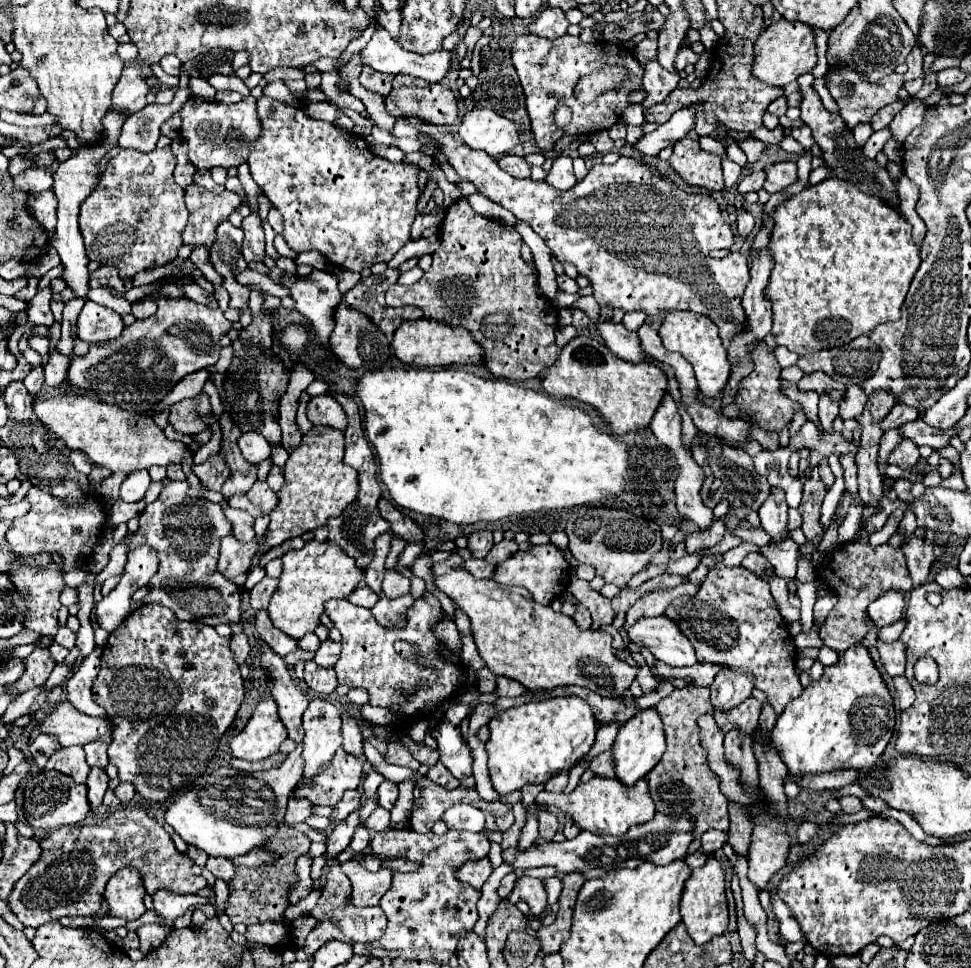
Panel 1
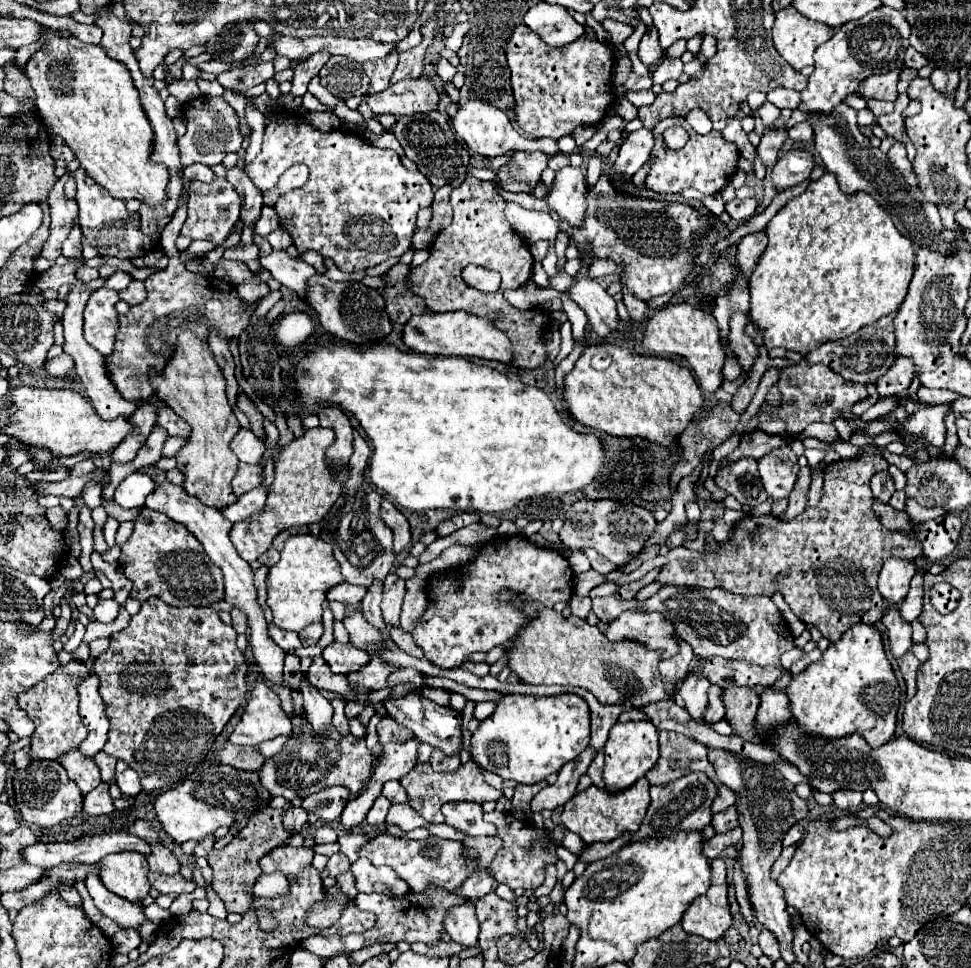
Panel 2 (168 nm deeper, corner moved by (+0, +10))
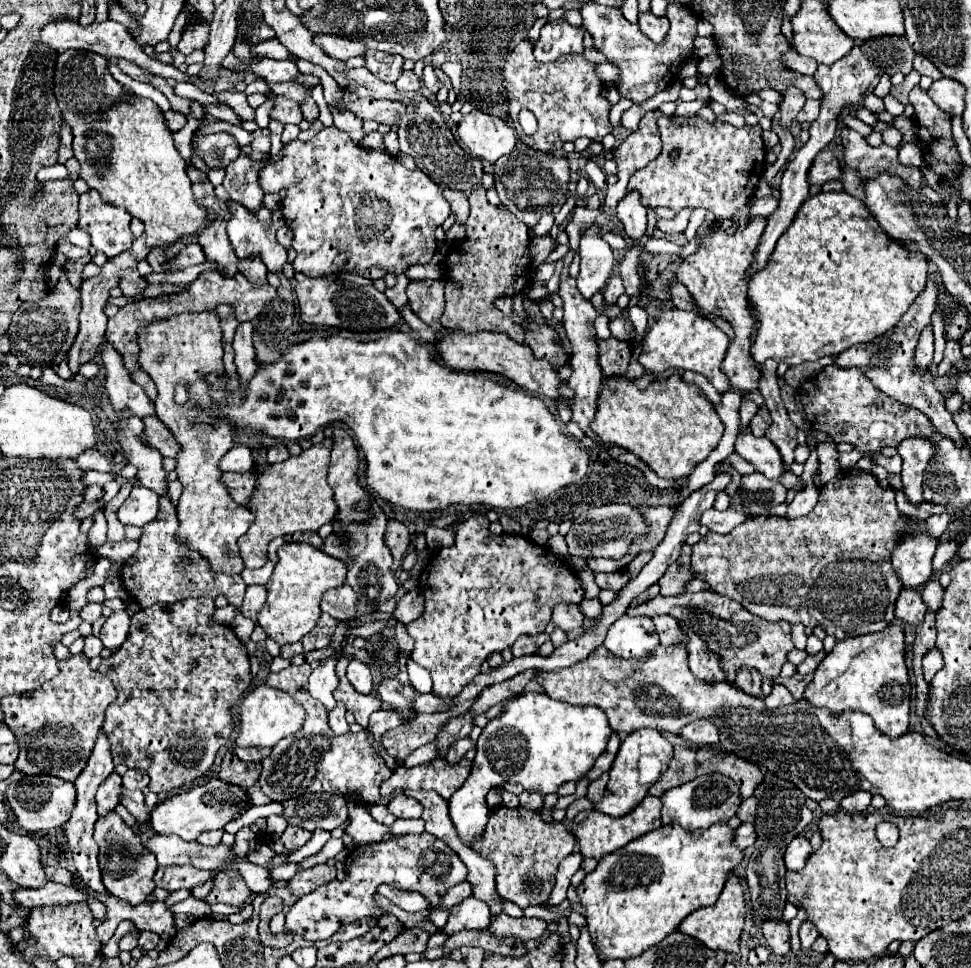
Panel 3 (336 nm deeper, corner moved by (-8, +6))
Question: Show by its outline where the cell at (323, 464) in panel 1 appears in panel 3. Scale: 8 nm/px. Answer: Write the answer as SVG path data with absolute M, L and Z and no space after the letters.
M324 438L322 444L310 446L308 450L302 450L302 454L298 458L288 458L282 464L272 464L270 468L264 470L264 474L258 474L258 482L256 482L256 492L252 494L252 500L246 504L250 508L250 512L256 516L254 524L250 526L250 530L238 540L240 546L240 556L244 560L246 568L260 568L264 566L264 562L268 560L268 544L272 538L276 536L286 536L292 532L316 532L320 526L328 524L334 520L338 508L334 504L334 492L326 482L326 474L328 474L328 464L330 464L330 450L332 450L332 440Z

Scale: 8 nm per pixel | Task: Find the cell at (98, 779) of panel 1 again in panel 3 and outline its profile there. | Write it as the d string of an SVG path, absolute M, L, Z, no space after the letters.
M110 812L108 816L98 818L94 840L100 846L98 860L100 860L102 884L106 886L106 890L112 896L116 896L116 898L120 898L132 906L142 904L146 900L146 896L152 894L152 890L154 890L152 876L158 868L156 858L144 848L142 838L138 834L134 834L134 830L130 826L126 826L124 820L116 812Z

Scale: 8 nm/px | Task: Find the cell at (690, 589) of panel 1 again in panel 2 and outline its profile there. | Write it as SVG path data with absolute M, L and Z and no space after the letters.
M862 454L854 459L840 459L827 465L824 470L824 496L822 500L806 508L798 518L790 522L782 522L782 518L776 516L744 516L736 528L732 530L732 536L728 542L722 544L722 552L710 554L706 552L698 560L686 564L682 560L668 562L656 582L662 586L698 586L698 588L724 588L734 594L746 594L746 596L772 596L774 592L782 592L784 600L792 608L792 612L802 618L806 624L816 626L824 638L830 642L836 642L850 626L864 622L874 624L884 614L884 600L876 588L876 580L880 574L880 568L884 560L888 558L900 558L900 560L916 560L922 554L920 542L914 534L902 534L884 528L878 522L878 516L872 510L872 490L870 490L870 478L880 472L888 470L888 462L882 456L874 454Z

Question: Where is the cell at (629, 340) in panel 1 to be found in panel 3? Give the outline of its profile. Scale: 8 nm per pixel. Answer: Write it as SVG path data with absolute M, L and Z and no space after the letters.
M584 238L580 242L578 254L582 258L580 274L576 278L578 290L584 298L590 300L592 294L600 292L606 286L614 266L614 256L610 246L598 238Z

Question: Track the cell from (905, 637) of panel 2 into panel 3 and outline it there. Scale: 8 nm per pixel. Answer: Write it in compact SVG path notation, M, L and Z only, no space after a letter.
M904 588L900 592L900 598L896 602L896 618L900 618L906 624L918 626L924 620L926 610L928 610L928 606L924 604L920 590Z

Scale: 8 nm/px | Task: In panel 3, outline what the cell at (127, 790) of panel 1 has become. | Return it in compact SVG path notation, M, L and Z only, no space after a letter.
M130 768L124 776L122 776L122 786L128 788L128 790L142 790L146 788L150 782L148 774L142 772L142 770L136 770L136 768Z

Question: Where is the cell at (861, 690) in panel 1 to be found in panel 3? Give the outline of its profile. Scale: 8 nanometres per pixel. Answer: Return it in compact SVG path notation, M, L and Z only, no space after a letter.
M890 624L882 632L864 634L836 642L832 652L818 664L814 680L806 686L806 700L814 706L828 708L834 716L844 710L860 710L868 714L876 728L890 738L908 732L910 718L910 678L906 668L904 626Z

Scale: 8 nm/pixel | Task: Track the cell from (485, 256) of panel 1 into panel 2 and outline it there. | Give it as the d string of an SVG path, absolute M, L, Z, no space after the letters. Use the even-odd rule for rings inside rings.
M466 176L466 180L458 188L452 188L450 194L450 204L454 208L452 222L436 236L430 248L430 258L420 266L410 268L406 286L412 294L420 296L426 302L430 312L464 310L480 318L494 320L496 328L500 328L512 342L514 348L512 366L538 368L546 360L544 330L550 328L550 316L540 308L518 310L504 298L504 290L516 290L530 280L532 254L528 252L524 240L506 222L504 200L496 192L486 192L486 188L492 188L492 182L482 182L474 176ZM468 264L478 264L486 270L498 272L502 276L498 292L482 292L468 286L462 278L462 270Z

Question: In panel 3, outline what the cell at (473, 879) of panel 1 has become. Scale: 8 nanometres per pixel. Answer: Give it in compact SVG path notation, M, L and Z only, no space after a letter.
M422 832L422 834L404 834L404 836L392 836L386 842L372 842L372 844L364 844L364 846L354 846L354 850L348 854L346 858L346 876L344 880L332 880L328 884L318 886L314 892L302 896L286 914L286 928L294 934L300 934L304 940L328 940L340 926L356 922L360 918L372 916L372 918L380 918L384 914L384 910L374 902L374 894L376 888L380 884L390 884L392 888L400 888L400 890L416 890L420 894L424 894L432 906L438 906L442 896L446 894L446 890L450 890L452 886L460 884L466 880L466 866L462 864L462 860L456 856L456 852L452 852L442 840L436 840L432 834Z

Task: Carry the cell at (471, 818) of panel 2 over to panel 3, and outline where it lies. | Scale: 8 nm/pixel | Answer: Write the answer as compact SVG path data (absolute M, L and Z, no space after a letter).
M522 692L504 702L502 712L486 724L476 742L476 758L468 780L448 800L450 818L464 844L474 842L476 836L480 840L490 813L486 794L492 788L516 782L528 792L556 792L560 784L576 782L590 772L610 734L608 718L596 706L572 706L538 692Z

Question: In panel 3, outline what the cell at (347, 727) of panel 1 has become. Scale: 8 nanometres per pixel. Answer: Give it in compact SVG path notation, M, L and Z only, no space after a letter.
M338 702L338 708L328 712L328 724L336 736L348 732L348 722L346 722L344 714L346 714L346 710L344 710L344 706L340 706L340 702Z

